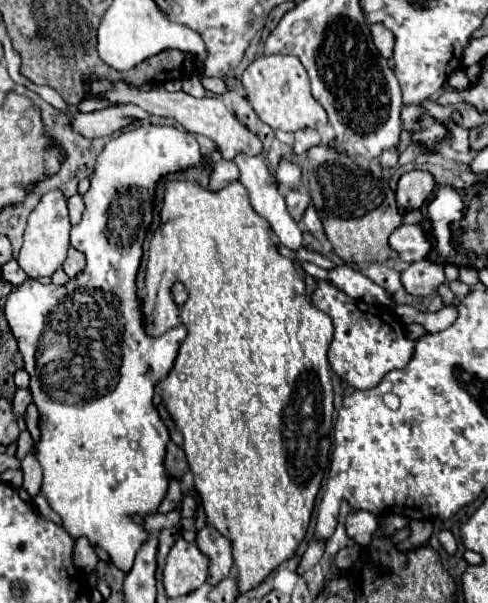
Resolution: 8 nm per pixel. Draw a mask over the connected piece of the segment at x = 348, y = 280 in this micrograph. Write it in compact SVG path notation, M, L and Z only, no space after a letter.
M304 262L302 266L310 276L334 284L338 290L342 290L344 294L348 294L348 296L352 296L356 300L364 300L368 304L394 306L392 298L380 286L376 286L364 274L360 274L358 270L354 270L354 268L346 266L346 264L336 266L332 270L324 270L324 268L320 268L316 264L310 264L310 262Z

